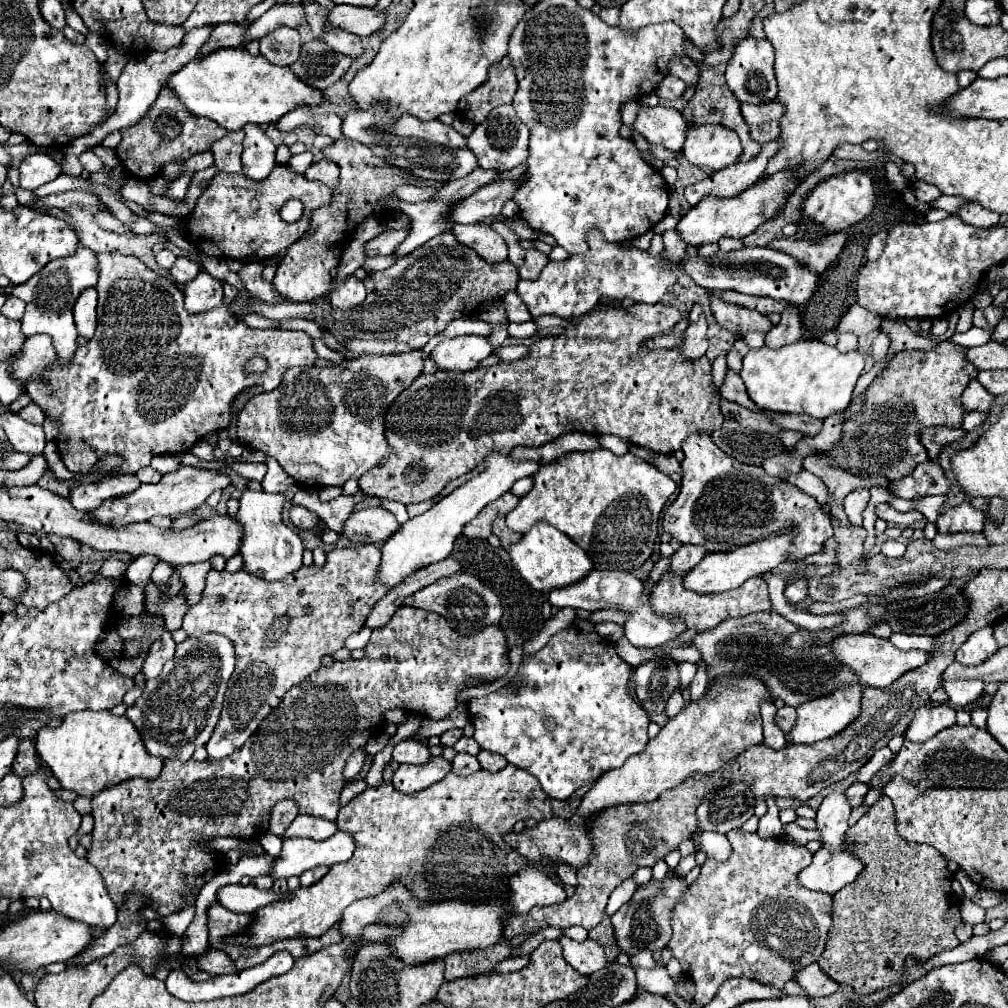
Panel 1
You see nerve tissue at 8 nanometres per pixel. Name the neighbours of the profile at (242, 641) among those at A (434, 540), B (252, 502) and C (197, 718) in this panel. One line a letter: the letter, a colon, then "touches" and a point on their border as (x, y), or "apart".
A: touches (377, 570)
B: touches (269, 580)
C: touches (227, 681)

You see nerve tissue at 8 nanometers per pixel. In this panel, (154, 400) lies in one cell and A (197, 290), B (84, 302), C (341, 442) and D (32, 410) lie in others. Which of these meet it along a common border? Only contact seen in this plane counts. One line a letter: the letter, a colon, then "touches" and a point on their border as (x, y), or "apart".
A: touches (198, 312)
B: touches (96, 312)
C: touches (285, 373)
D: touches (39, 408)

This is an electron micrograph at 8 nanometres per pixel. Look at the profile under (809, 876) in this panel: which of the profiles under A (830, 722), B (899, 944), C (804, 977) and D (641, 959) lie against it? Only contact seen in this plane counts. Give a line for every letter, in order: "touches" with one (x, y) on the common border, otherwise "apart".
A: apart
B: touches (859, 871)
C: apart
D: apart

